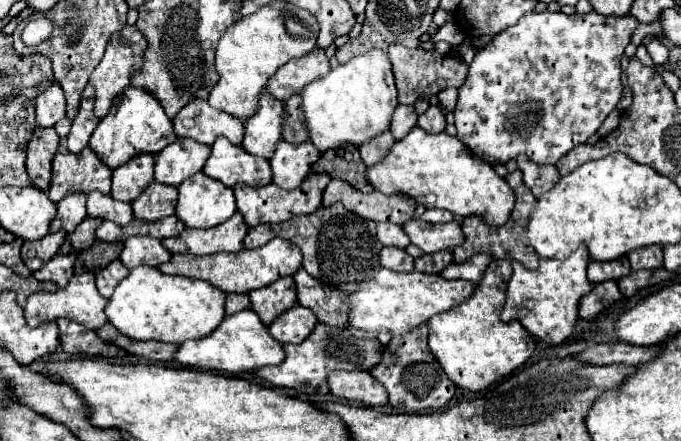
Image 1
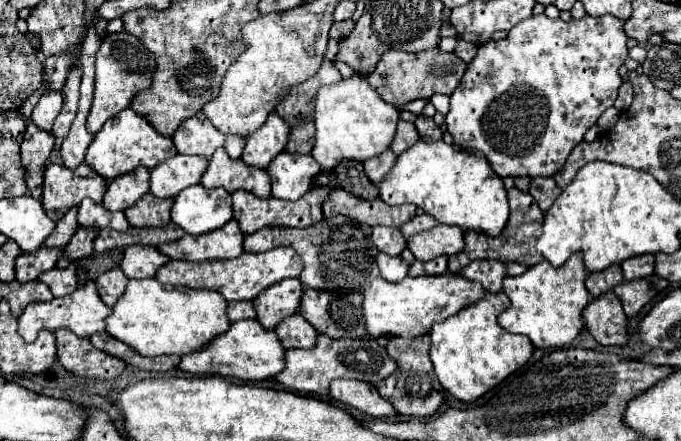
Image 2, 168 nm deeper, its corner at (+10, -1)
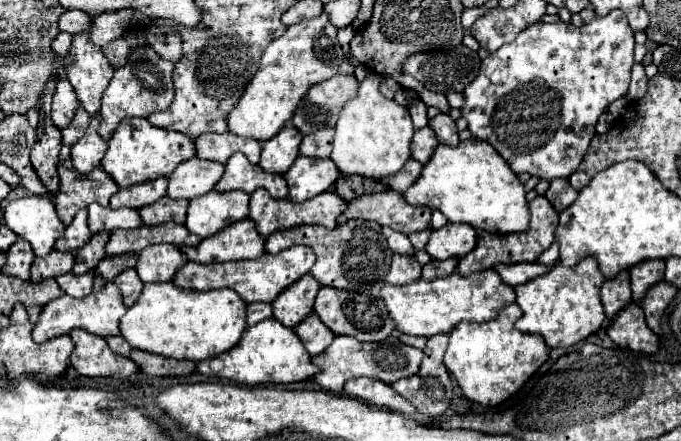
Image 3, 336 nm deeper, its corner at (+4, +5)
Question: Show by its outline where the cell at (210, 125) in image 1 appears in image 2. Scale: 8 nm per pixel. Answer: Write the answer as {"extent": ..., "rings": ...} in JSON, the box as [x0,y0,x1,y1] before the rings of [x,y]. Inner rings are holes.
{"extent":[172,112,244,158],"rings":[[[198,112],[178,126],[172,136],[174,146],[180,154],[196,154],[210,158],[216,148],[224,148],[230,158],[240,158],[240,150],[244,148],[244,138],[236,134],[222,134],[218,128],[208,122],[208,118]]]}

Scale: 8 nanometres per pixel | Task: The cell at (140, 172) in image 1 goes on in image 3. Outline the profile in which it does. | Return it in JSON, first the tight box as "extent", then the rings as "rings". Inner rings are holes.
{"extent":[110,180,168,210],"rings":[[[154,180],[154,184],[134,184],[134,188],[122,188],[112,196],[110,208],[134,208],[140,210],[166,196],[168,180]]]}

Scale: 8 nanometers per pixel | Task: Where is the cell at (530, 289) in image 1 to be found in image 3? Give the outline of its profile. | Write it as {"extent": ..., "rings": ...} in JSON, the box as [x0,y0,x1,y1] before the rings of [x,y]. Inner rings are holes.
{"extent":[514,256,606,348],"rings":[[[592,256],[574,268],[554,264],[550,274],[538,276],[514,288],[518,296],[516,302],[524,310],[524,316],[516,322],[516,328],[528,334],[542,334],[550,348],[570,348],[580,340],[586,340],[590,334],[598,332],[606,320],[600,302],[600,286],[604,280],[606,278],[598,270],[598,262]]]}

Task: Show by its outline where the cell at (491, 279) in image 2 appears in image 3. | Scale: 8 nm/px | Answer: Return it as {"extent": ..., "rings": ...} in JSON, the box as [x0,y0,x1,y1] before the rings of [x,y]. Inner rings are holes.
{"extent":[494,262,552,286],"rings":[[[520,262],[520,264],[500,264],[494,266],[494,270],[502,276],[502,280],[510,286],[518,286],[524,284],[536,276],[542,276],[546,272],[550,272],[552,266],[544,266],[540,262]]]}

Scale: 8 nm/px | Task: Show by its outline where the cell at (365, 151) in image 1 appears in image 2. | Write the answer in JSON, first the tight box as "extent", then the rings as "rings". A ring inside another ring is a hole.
{"extent":[364,150,396,184],"rings":[[[384,150],[382,154],[364,160],[364,172],[376,184],[380,182],[380,178],[384,178],[384,174],[390,170],[394,160],[396,160],[396,154],[392,154],[392,150]]]}

